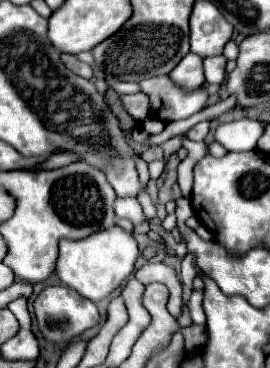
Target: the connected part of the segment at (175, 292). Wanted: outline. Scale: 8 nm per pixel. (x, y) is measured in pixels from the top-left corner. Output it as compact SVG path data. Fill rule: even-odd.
M145 264L141 266L137 272L135 272L135 278L143 284L151 284L151 282L161 282L169 288L169 302L167 302L167 310L173 318L179 318L181 316L181 306L183 306L183 300L181 300L181 292L183 292L183 286L175 274L175 270L167 264Z

